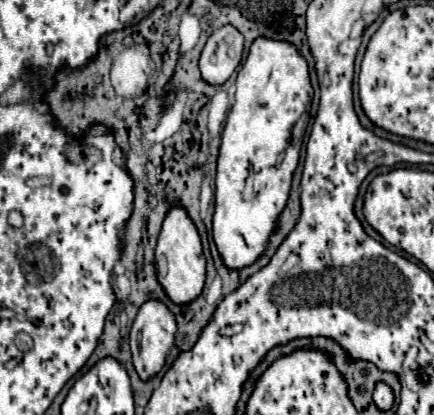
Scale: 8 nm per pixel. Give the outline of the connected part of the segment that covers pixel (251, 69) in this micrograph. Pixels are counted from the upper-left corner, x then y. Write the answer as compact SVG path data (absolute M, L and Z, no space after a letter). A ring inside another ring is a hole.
M258 37L244 61L242 69L236 77L236 103L232 105L220 143L216 167L216 201L214 201L214 219L212 219L212 237L216 249L220 253L222 263L228 269L242 269L252 265L262 253L264 245L268 245L268 237L272 237L272 229L276 229L276 217L280 217L292 183L292 173L298 165L300 147L288 147L292 137L294 123L308 111L312 99L312 83L308 61L300 55L296 45L288 41L278 41L272 37ZM286 151L286 157L278 163L278 155ZM250 163L254 169L254 185L252 185L252 201L244 201L244 187L250 173Z

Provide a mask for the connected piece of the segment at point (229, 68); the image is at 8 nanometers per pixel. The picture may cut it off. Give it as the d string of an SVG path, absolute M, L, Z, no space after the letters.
M222 25L216 29L208 37L200 56L200 73L204 81L222 85L240 65L242 49L244 37L236 27Z

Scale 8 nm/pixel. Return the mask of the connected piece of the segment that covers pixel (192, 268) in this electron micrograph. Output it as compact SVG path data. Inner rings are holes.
M174 207L164 219L164 225L158 237L158 247L156 247L158 281L164 287L170 301L176 305L190 305L202 293L204 279L206 279L204 269L206 269L206 261L202 257L198 231L194 223L188 219L186 211L182 207Z

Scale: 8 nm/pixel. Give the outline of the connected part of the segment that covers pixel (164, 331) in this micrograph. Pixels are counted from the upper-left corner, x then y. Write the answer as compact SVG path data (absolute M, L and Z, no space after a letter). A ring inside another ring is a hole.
M146 301L140 307L140 311L138 311L138 315L132 323L132 329L130 329L132 361L134 361L134 367L136 367L136 373L140 375L142 381L148 381L162 371L162 367L166 365L168 351L174 345L174 335L176 335L176 319L168 311L168 307L160 301Z

